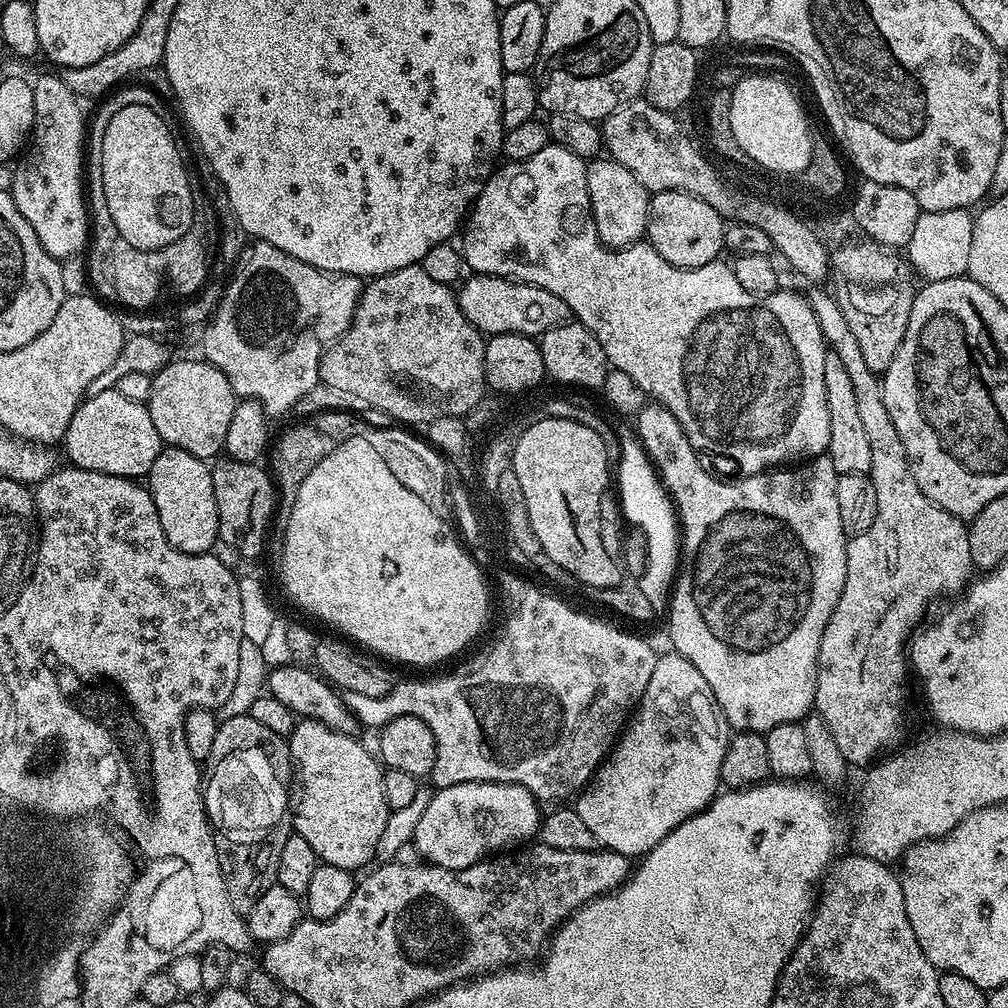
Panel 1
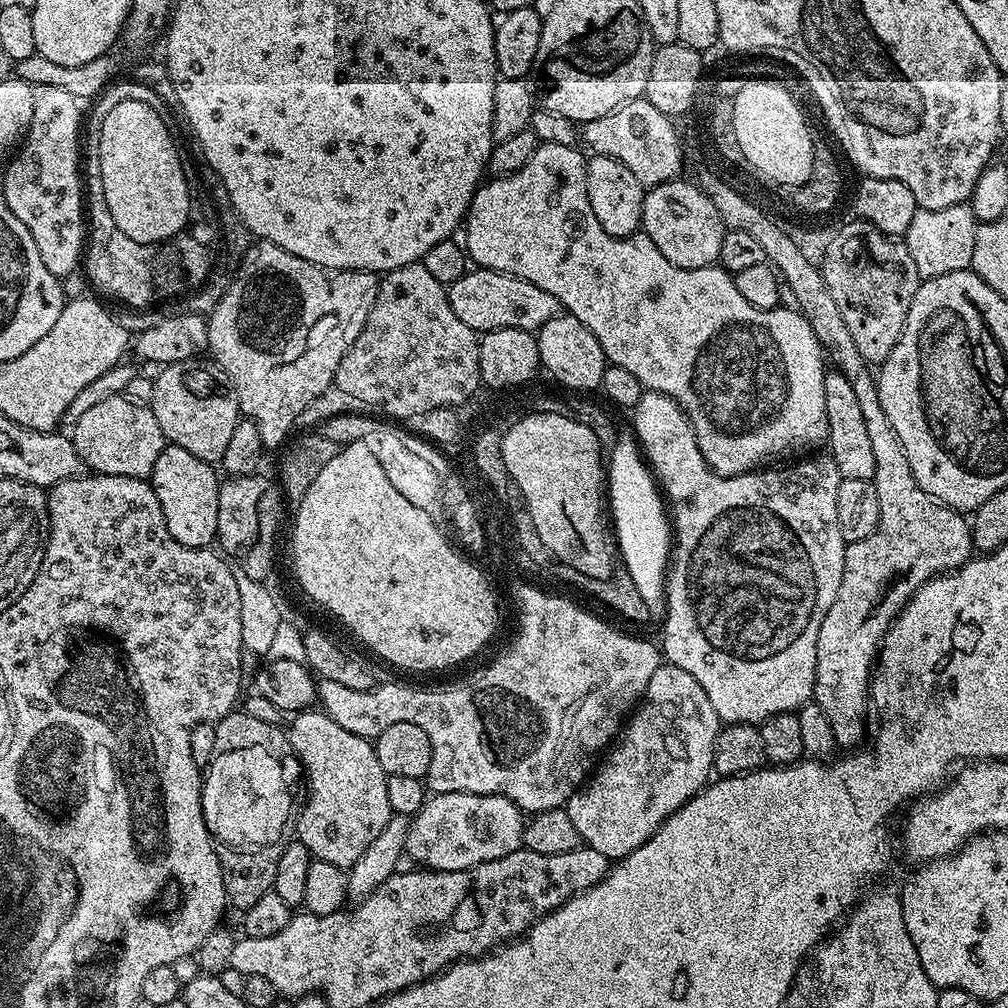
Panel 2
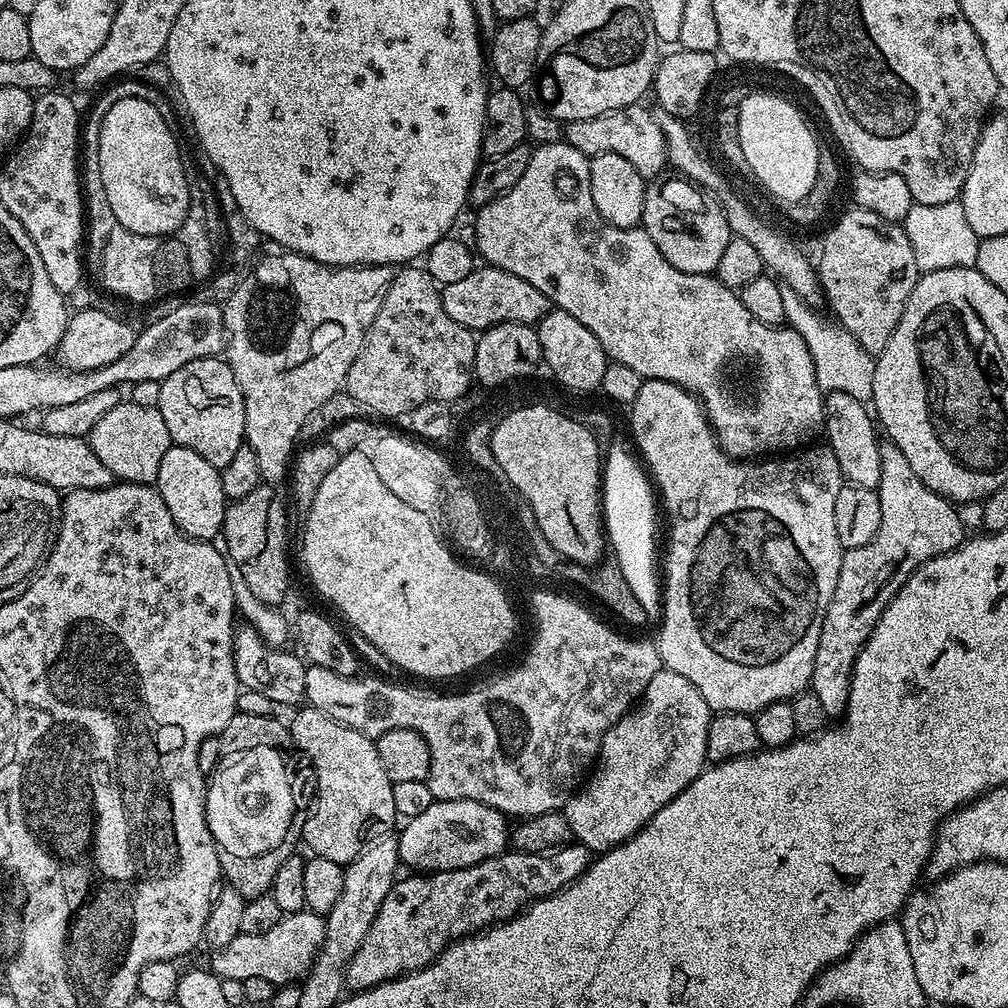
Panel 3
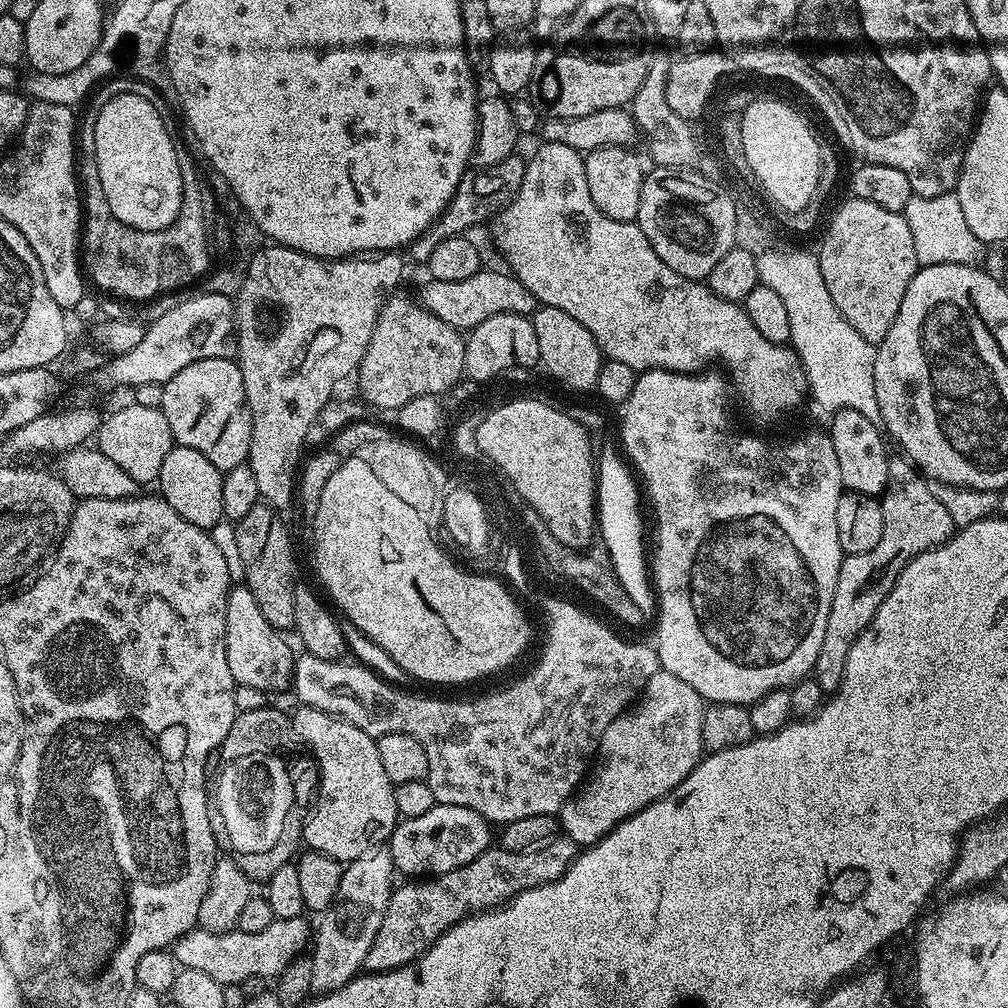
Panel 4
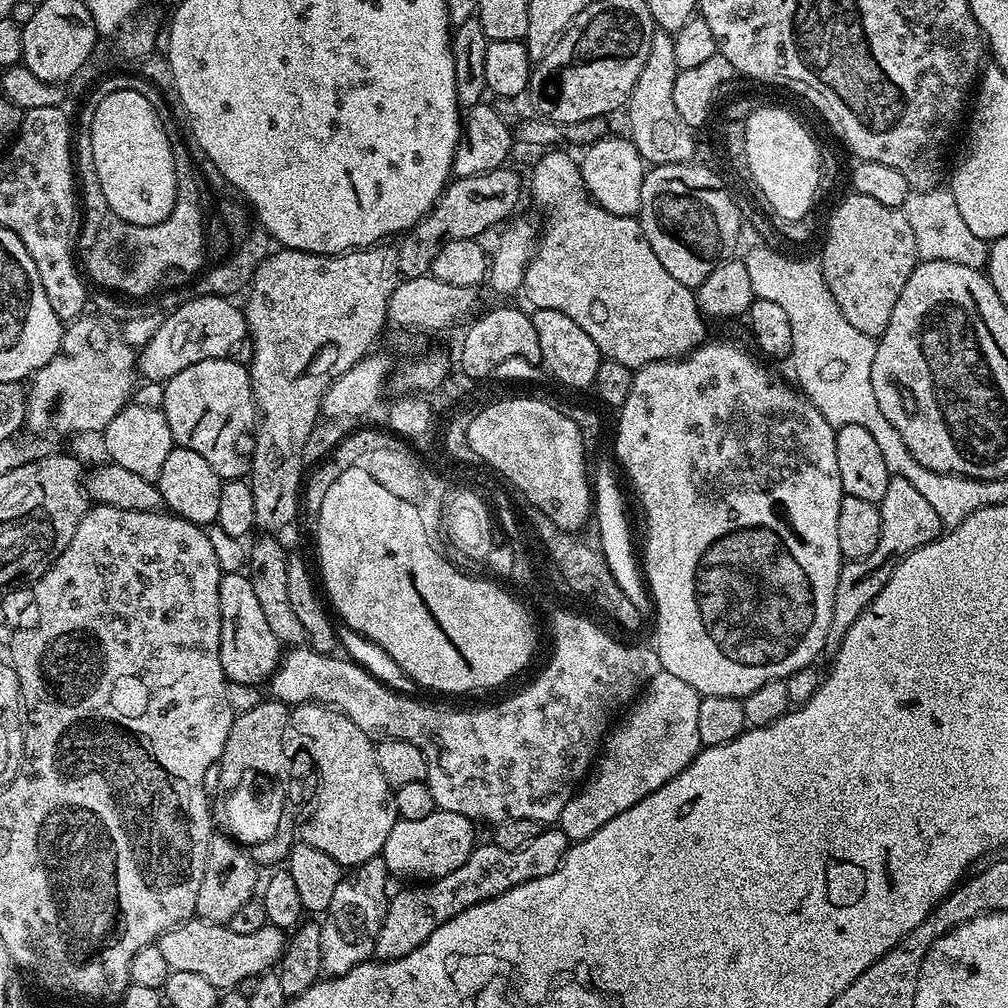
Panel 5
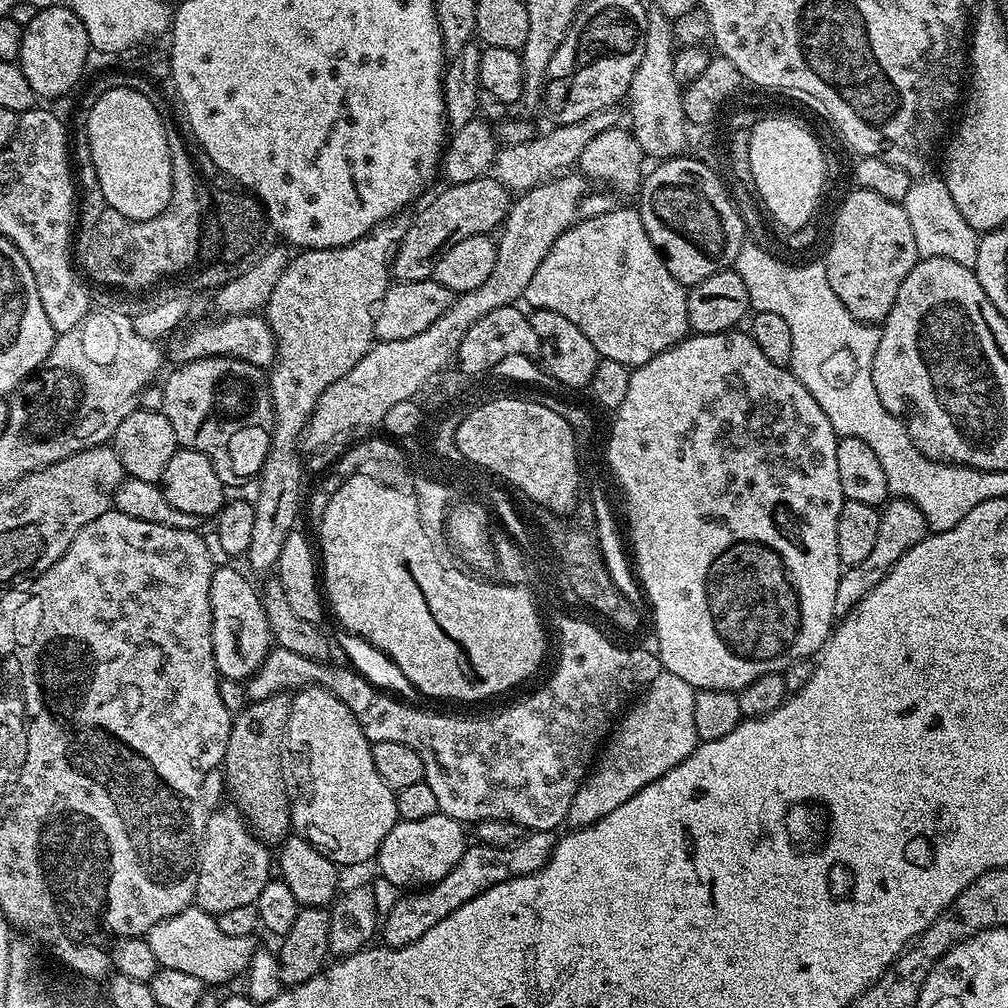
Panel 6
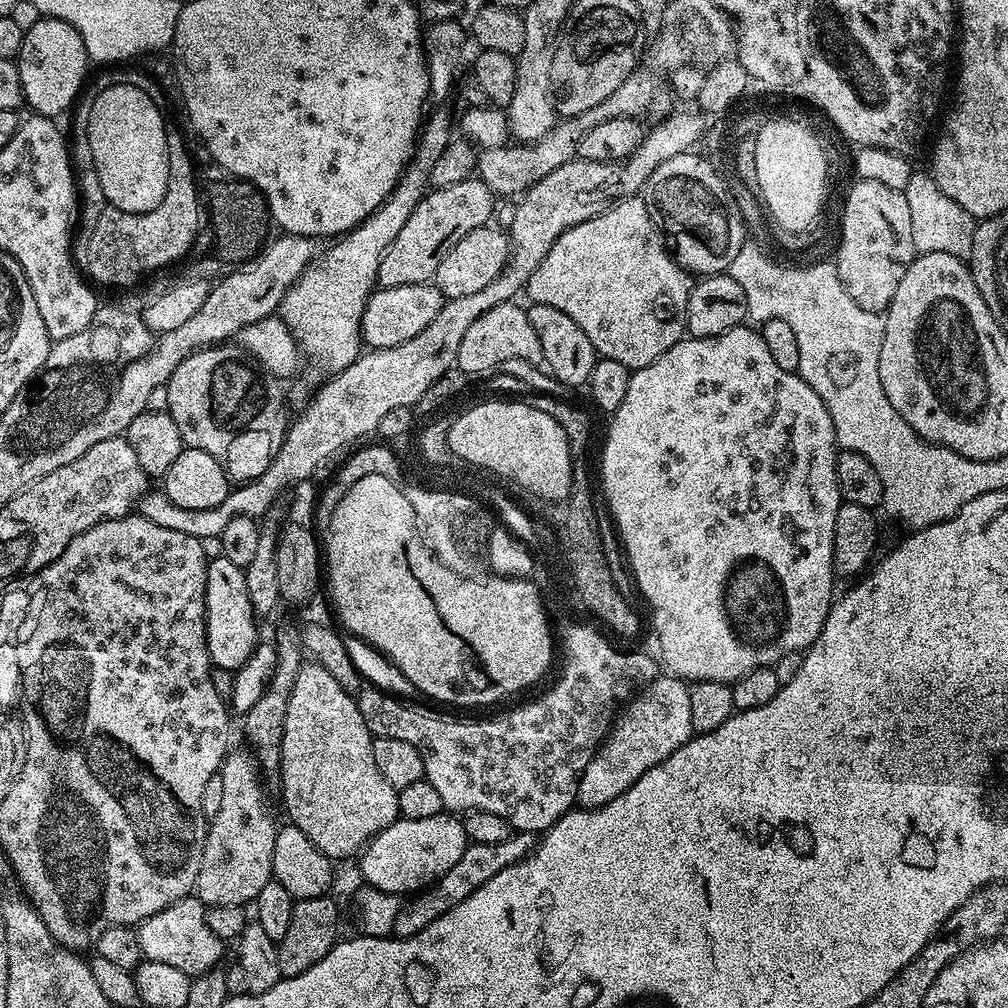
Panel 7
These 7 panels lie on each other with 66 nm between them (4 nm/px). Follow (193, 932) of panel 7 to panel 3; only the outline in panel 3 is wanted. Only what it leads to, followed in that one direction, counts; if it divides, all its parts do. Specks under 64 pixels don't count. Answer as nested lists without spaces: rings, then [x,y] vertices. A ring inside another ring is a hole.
[[[302,911],[290,912],[281,915],[278,926],[266,930],[266,934],[246,934],[241,932],[226,946],[215,949],[211,953],[211,971],[215,972],[221,980],[246,978],[266,978],[273,986],[296,984],[307,976],[316,956],[324,945],[325,917],[316,912]]]

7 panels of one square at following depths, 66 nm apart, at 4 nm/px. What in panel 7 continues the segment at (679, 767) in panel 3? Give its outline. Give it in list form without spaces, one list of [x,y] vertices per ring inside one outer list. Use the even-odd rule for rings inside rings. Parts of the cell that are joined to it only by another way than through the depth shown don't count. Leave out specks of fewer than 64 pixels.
[[[660,674],[651,684],[645,688],[617,715],[614,727],[604,738],[604,743],[596,750],[596,757],[586,766],[586,770],[580,776],[580,785],[576,791],[576,804],[581,809],[601,808],[606,802],[614,802],[618,794],[630,790],[642,774],[654,766],[658,766],[670,754],[674,754],[687,740],[692,739],[692,719],[690,718],[690,694],[689,685],[685,681],[671,675]]]

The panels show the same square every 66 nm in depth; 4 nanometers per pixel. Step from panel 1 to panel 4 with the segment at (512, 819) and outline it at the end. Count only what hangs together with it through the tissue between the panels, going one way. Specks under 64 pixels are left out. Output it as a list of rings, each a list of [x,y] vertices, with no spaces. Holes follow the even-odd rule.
[[[435,804],[419,818],[400,820],[390,837],[392,867],[397,873],[405,872],[408,878],[441,876],[458,866],[474,862],[493,843],[494,832],[489,821],[466,806]]]

